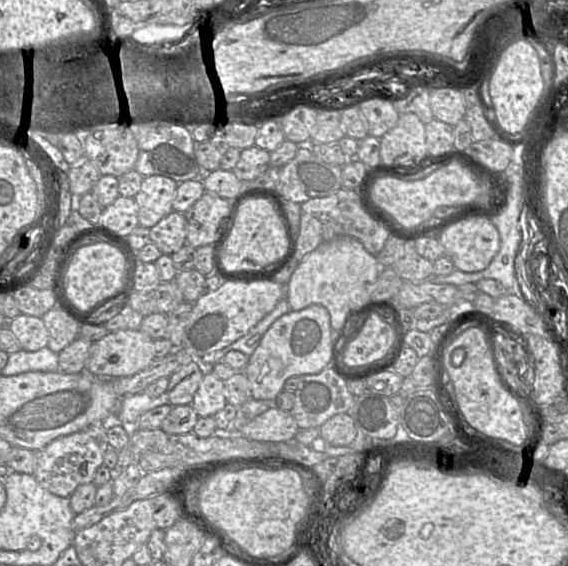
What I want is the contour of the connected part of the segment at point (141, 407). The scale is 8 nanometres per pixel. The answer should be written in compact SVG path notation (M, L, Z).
M166 392L158 397L149 397L143 393L124 397L120 401L120 412L117 415L117 421L111 421L110 423L120 423L123 426L135 428L138 418L142 414L168 403L169 397Z

